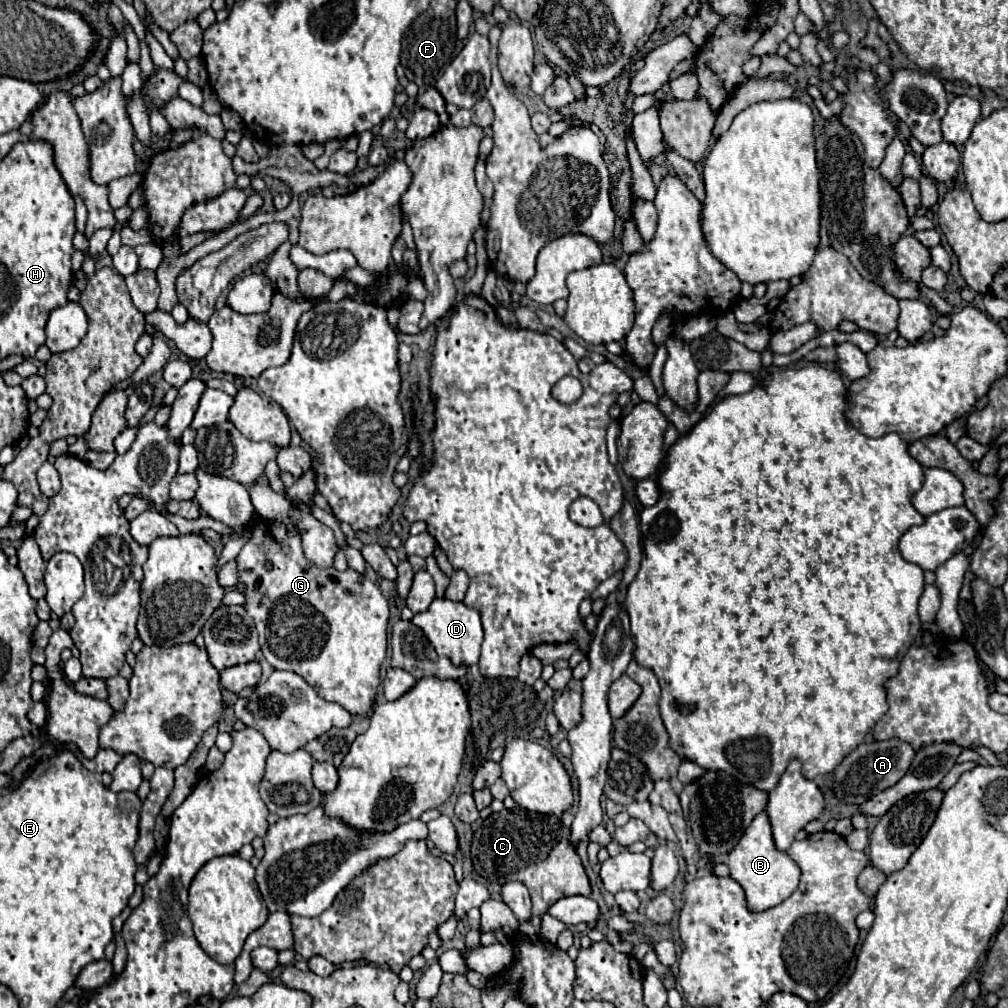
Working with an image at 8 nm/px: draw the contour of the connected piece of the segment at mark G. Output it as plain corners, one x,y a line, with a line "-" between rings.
255,517
249,523
249,529
251,541
237,555
237,565
239,581
245,581
247,585
245,609
255,621
265,659
275,669
295,671
301,675
319,693
321,699
339,703
351,715
369,715
375,705
377,689
381,683
379,673
387,651
387,599
381,595
373,581
355,573
353,569
341,573
335,567
319,569
309,563
301,549
301,537
289,535
281,523

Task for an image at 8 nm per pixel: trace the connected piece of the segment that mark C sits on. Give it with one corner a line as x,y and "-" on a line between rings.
519,807
491,813
483,823
481,843
479,829
473,833
471,859
477,875
489,883
503,885
507,881
521,881
527,885
533,901
533,921
521,927
525,935
537,935
537,917
547,913
547,909
557,899
569,895
591,895
589,879
581,865
581,859
569,845
569,827
565,827
559,817
531,813

